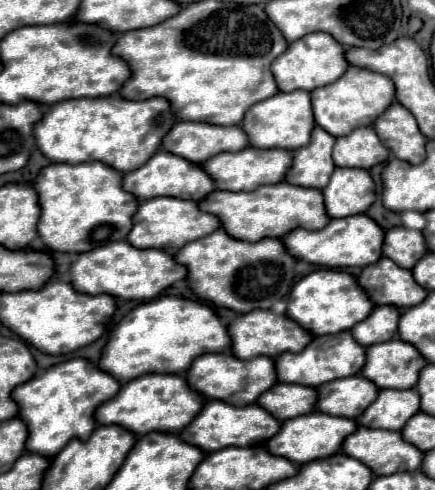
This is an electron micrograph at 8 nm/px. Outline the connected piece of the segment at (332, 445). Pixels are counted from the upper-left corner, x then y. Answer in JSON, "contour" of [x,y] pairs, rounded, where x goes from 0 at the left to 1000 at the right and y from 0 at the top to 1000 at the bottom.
{"contour":[[[717,841],[648,861],[644,882],[611,902],[611,914],[630,931],[653,931],[680,947],[708,947],[777,927],[786,918],[786,894],[795,894],[795,886],[814,886],[814,878],[823,878],[823,861],[809,853],[768,853],[763,845]]]}

